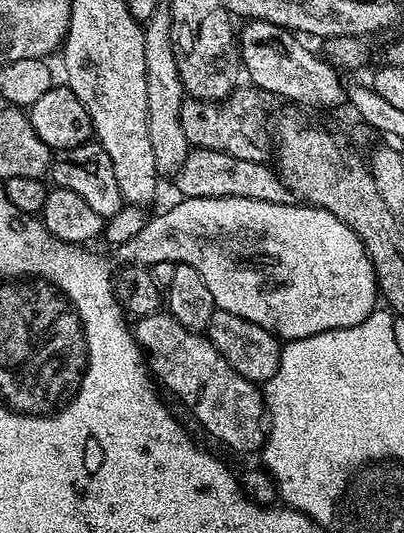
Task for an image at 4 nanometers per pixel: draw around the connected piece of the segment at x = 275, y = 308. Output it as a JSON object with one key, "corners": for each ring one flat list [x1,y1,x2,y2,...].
{"corners":[[229,197,229,209,225,209,221,217,225,217,225,241,205,241,205,225,209,225,209,221,205,221,205,209,201,209,201,221,197,221,197,225,201,225,201,241,185,241,185,253,181,253,181,257,171,257,171,251,165,251,163,245,155,245,155,237,143,237,143,231,123,246,123,253,130,257,130,262,141,267,154,267,163,262,191,265,203,278,216,308,258,323,283,341,358,326,377,308,380,289,365,244,326,209,301,203,273,204]]}

